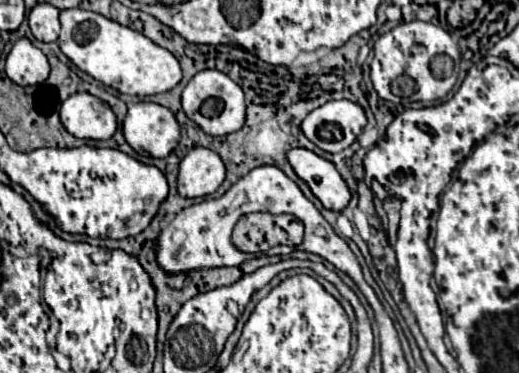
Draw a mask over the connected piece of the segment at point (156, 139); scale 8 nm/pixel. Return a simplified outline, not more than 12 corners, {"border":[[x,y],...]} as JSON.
{"border":[[134,103],[122,123],[128,145],[166,159],[180,141],[174,113]]}

